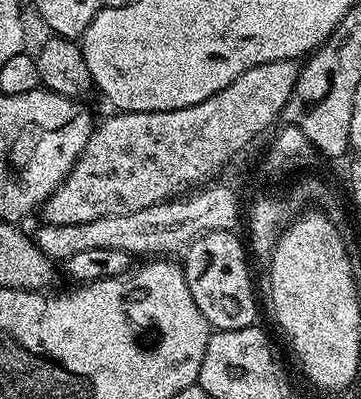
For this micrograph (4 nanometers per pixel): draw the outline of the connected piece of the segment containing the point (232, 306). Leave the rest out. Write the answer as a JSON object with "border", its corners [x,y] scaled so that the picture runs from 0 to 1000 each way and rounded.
{"border":[[[626,574],[573,584],[535,604],[504,634],[510,697],[537,739],[537,759],[548,759],[548,774],[598,830],[693,822],[715,805],[709,734],[698,727],[698,684],[687,677],[693,644],[679,607],[665,607],[654,589]]]}

